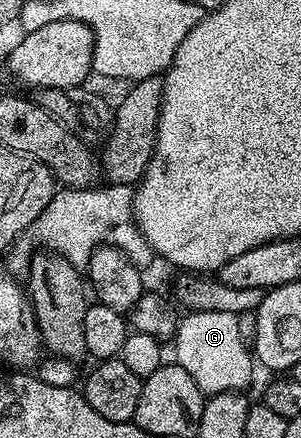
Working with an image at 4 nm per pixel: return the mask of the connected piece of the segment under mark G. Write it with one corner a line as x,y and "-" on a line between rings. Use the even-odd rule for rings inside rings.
188,311
179,318
174,338
175,364
180,365
182,371
186,371
186,375
190,375
190,379
194,379
194,383
198,383
198,387
205,395
244,391
252,381
254,353
246,340
246,333
240,330
240,322
242,321
239,316
223,311
202,311
201,313

